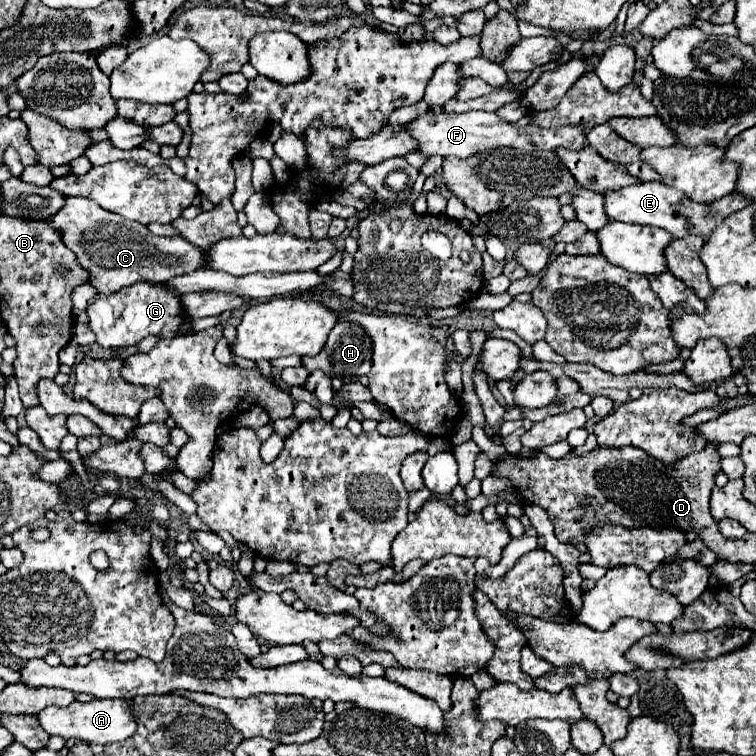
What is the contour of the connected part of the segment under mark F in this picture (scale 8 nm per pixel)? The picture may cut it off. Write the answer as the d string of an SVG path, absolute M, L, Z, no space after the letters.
M467 112L467 114L423 114L409 124L403 126L409 136L417 142L417 152L425 156L457 156L467 158L471 154L477 154L485 148L497 148L497 146L513 146L513 148L539 148L539 150L553 150L557 146L579 150L587 146L587 140L583 132L577 130L577 126L561 126L555 130L543 130L539 126L511 126L509 122L501 120L493 112Z

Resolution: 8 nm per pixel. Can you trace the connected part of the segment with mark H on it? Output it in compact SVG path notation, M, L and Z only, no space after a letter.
M337 322L319 356L301 358L301 364L309 372L323 370L327 376L339 376L343 380L363 376L371 368L371 342L359 326Z

